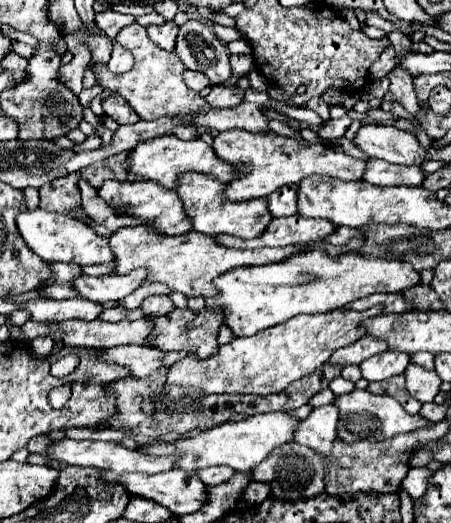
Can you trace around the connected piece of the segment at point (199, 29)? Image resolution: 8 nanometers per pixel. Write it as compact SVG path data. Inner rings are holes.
M189 20L179 28L177 44L175 44L175 54L183 60L183 64L189 70L199 70L209 76L211 84L221 84L231 76L231 66L229 66L229 50L227 46L215 36L211 26L201 20Z

